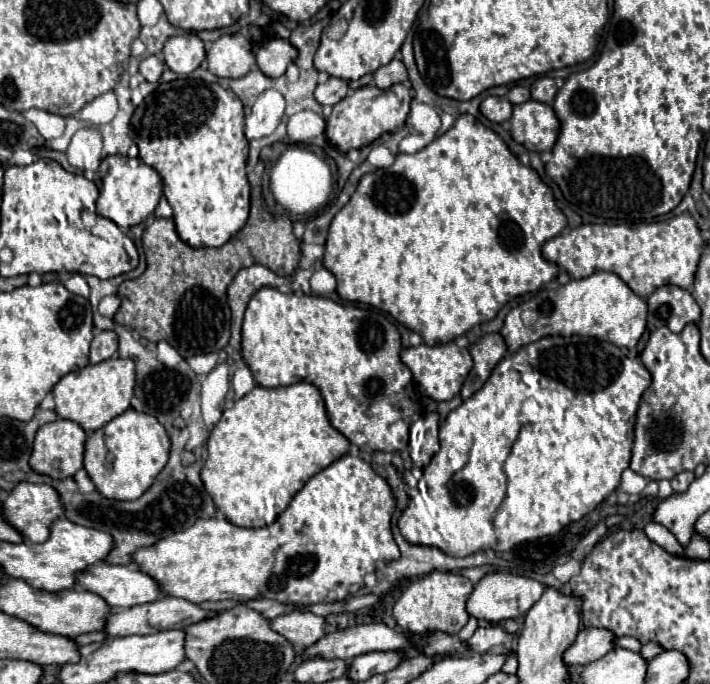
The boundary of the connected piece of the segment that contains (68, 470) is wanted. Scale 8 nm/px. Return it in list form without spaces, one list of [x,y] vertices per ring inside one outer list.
[[[57,419],[53,423],[43,425],[37,431],[33,453],[29,459],[29,465],[35,473],[47,475],[51,479],[63,479],[75,475],[83,467],[83,451],[85,451],[85,431],[81,425],[69,421],[69,419]]]

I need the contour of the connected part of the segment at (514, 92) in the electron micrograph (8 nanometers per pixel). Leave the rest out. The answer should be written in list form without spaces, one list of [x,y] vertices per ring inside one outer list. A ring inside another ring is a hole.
[[[515,85],[515,87],[511,87],[511,91],[509,91],[507,99],[509,99],[513,105],[519,105],[519,103],[529,101],[529,99],[531,99],[531,95],[529,95],[529,89],[527,89],[527,87]]]

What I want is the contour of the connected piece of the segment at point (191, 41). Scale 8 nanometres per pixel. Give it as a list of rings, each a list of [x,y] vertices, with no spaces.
[[[187,33],[181,37],[169,37],[163,47],[163,59],[171,71],[191,73],[205,59],[203,41],[195,33]]]

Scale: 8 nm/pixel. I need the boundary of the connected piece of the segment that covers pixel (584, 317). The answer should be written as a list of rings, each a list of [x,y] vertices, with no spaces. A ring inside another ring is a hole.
[[[593,273],[585,279],[573,279],[557,289],[541,289],[529,301],[511,309],[505,317],[501,335],[507,343],[507,353],[515,353],[519,347],[533,343],[545,335],[583,335],[609,341],[617,347],[633,349],[645,331],[647,303],[637,297],[621,277],[613,273]]]

